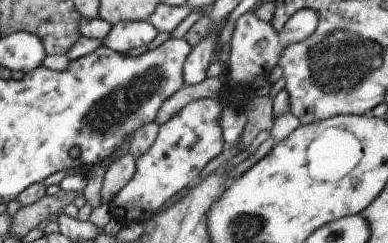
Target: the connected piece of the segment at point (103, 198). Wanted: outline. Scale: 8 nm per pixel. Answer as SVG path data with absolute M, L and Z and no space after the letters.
M124 153L111 162L111 165L105 171L105 175L103 175L103 179L101 179L101 189L99 191L101 205L108 205L117 191L131 179L135 172L134 166L134 158L131 153Z

